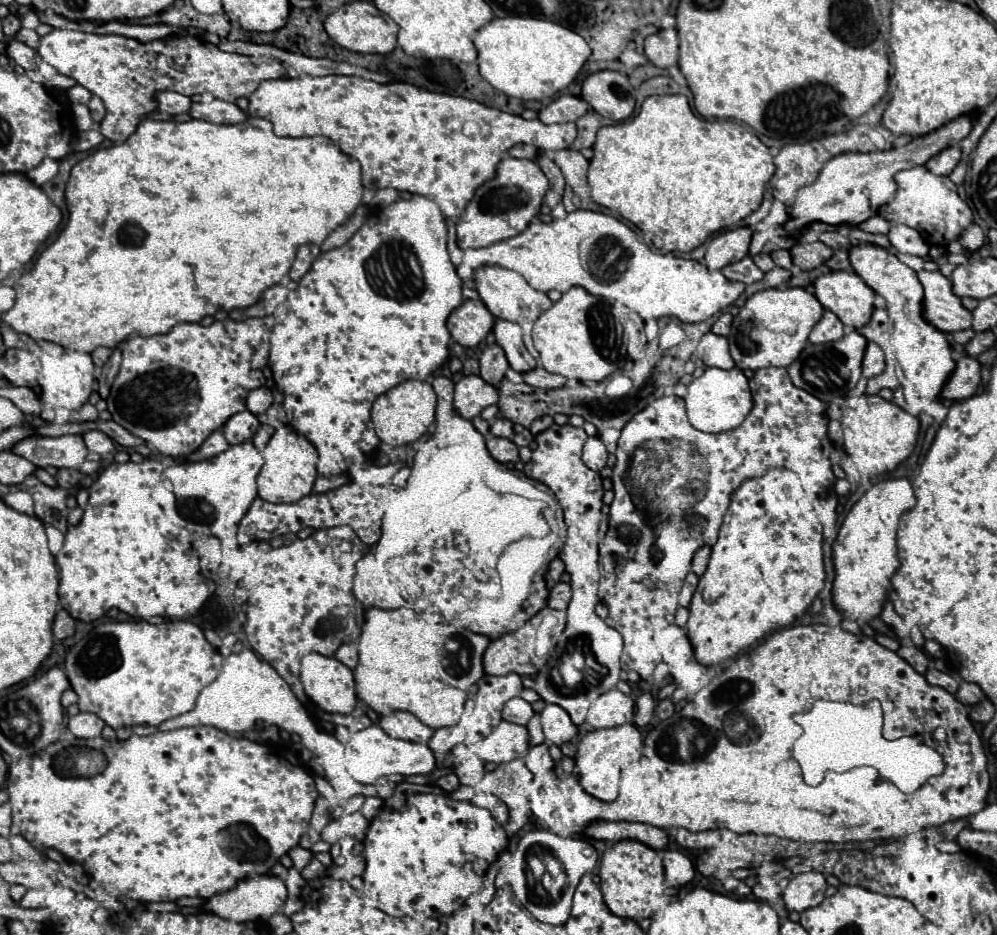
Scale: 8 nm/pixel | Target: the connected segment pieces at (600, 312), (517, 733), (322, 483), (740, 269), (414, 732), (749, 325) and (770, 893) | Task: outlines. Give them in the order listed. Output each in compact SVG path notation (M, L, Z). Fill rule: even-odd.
M571 287L535 321L533 343L539 351L541 367L579 381L603 381L629 361L625 327L615 321L607 301L593 297L583 287Z
M501 721L491 735L487 735L483 741L475 743L471 751L481 761L491 763L507 763L517 757L525 757L529 751L529 733L525 725L515 725L509 721Z
M337 475L337 477L319 477L319 479L315 481L313 491L315 491L315 493L327 493L327 491L331 491L331 489L337 489L337 487L345 485L347 481L349 481L347 475Z
M749 255L743 257L743 259L737 261L737 263L731 263L731 265L723 267L721 273L723 273L727 279L731 279L731 281L741 281L741 283L745 283L745 285L755 283L755 281L763 279L763 275L765 275L765 273L753 263L753 259L751 259Z
M397 711L397 713L391 713L387 717L381 717L379 725L391 737L405 739L405 741L427 743L431 739L431 735L433 735L431 727L427 727L413 713L407 713L407 711Z
M803 287L765 289L753 293L733 319L729 333L729 351L739 369L789 367L809 341L813 325L821 319L823 307L813 293Z
M761 877L753 885L753 895L765 903L773 903L781 895L781 887L773 877Z

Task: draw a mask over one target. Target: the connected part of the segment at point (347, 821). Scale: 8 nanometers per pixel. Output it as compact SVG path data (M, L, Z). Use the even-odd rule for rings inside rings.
M351 813L351 815L341 815L337 821L331 821L321 833L321 839L327 843L337 843L341 837L351 835L351 837L365 837L369 827L369 821L361 813Z

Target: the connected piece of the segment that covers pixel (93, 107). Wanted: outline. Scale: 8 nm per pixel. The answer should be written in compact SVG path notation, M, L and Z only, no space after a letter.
M91 97L91 101L87 103L87 107L89 107L89 111L91 111L93 121L99 123L99 121L105 117L105 105L103 105L103 101L101 101L99 97Z

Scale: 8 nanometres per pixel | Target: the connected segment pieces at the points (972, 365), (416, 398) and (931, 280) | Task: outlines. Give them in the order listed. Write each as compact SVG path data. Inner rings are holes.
M965 355L957 361L957 367L949 377L949 381L945 383L941 397L953 401L967 399L977 391L979 383L981 383L981 365L975 357Z
M409 379L389 389L385 395L379 395L371 409L371 419L377 429L377 437L387 445L409 445L427 433L429 425L435 421L437 397L433 387L427 381Z
M919 271L917 275L925 289L923 317L945 333L969 329L971 311L963 309L961 299L951 289L951 281L939 271Z

